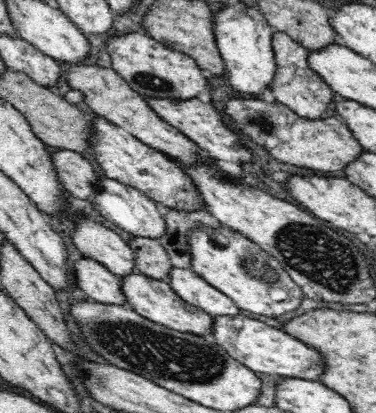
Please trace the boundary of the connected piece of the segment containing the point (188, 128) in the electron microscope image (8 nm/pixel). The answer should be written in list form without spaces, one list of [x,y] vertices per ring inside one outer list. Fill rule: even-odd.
[[[146,96],[149,106],[169,125],[176,127],[183,135],[198,144],[206,155],[214,160],[235,161],[237,163],[250,162],[252,152],[246,148],[238,133],[228,129],[226,119],[211,103],[204,103],[196,99],[190,101],[175,101],[174,99],[154,99]]]

